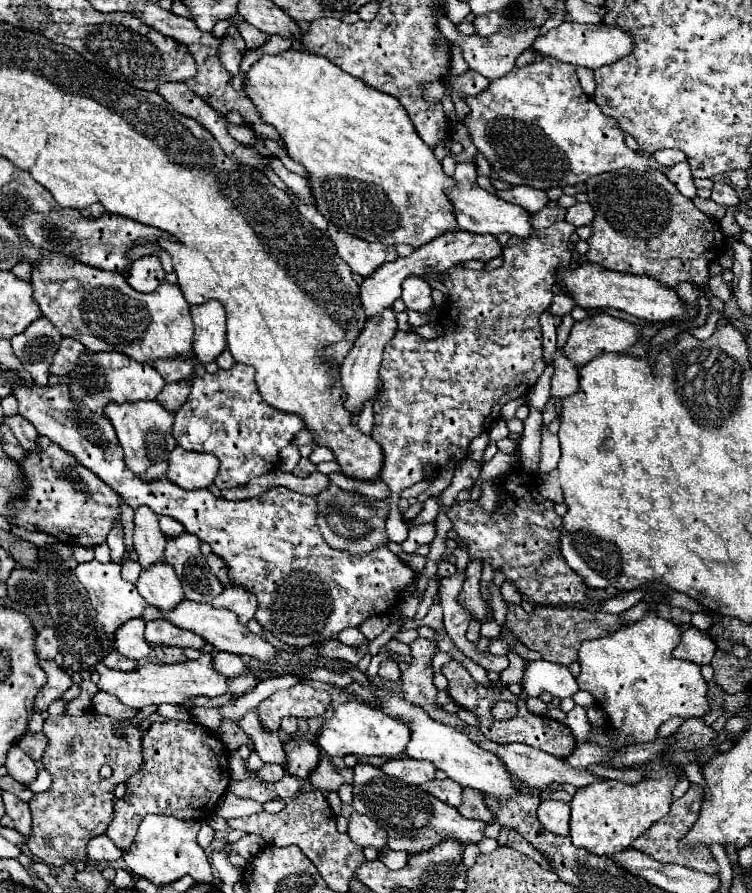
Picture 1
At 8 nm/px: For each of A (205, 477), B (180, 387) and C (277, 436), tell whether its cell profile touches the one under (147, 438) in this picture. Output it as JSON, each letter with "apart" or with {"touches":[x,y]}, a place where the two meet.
{"A":{"touches":[171,452]},"B":{"touches":[164,407]},"C":{"touches":[171,431]}}

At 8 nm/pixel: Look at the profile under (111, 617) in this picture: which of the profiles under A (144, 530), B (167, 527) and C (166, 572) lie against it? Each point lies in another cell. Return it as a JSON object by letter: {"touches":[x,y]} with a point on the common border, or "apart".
{"A":"apart","B":"apart","C":{"touches":[140,594]}}

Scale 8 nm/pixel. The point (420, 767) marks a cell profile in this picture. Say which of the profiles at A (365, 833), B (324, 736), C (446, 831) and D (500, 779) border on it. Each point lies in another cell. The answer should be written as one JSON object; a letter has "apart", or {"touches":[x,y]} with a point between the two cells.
{"A":"apart","B":{"touches":[395,756]},"C":{"touches":[397,778]},"D":{"touches":[421,759]}}

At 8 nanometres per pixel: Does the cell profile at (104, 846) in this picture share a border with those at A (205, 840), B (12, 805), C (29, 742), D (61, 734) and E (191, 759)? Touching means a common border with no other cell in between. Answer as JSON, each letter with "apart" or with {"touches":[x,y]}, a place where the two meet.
{"A":"apart","B":"apart","C":"apart","D":{"touches":[88,842]},"E":{"touches":[113,843]}}

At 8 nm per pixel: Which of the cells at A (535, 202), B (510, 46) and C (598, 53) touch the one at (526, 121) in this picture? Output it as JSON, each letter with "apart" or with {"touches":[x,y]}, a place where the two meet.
{"A":{"touches":[530,186]},"B":{"touches":[504,75]},"C":{"touches":[559,60]}}

